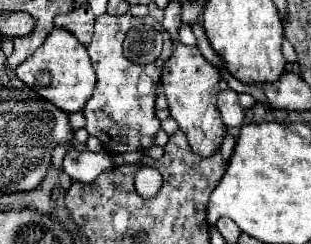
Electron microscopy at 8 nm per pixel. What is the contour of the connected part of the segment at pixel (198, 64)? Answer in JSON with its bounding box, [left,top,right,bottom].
[161,44,227,158]

